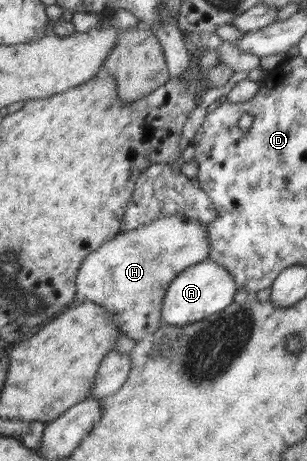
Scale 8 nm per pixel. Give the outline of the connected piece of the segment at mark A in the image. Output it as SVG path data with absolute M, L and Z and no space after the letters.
M207 259L186 270L175 277L167 288L162 303L162 318L165 323L172 326L185 326L201 321L208 315L223 311L234 301L237 292L236 282L223 267Z

